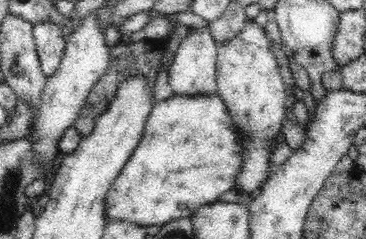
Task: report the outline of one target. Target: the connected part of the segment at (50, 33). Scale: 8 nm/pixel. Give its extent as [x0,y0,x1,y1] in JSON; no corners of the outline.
[32,19,66,76]

